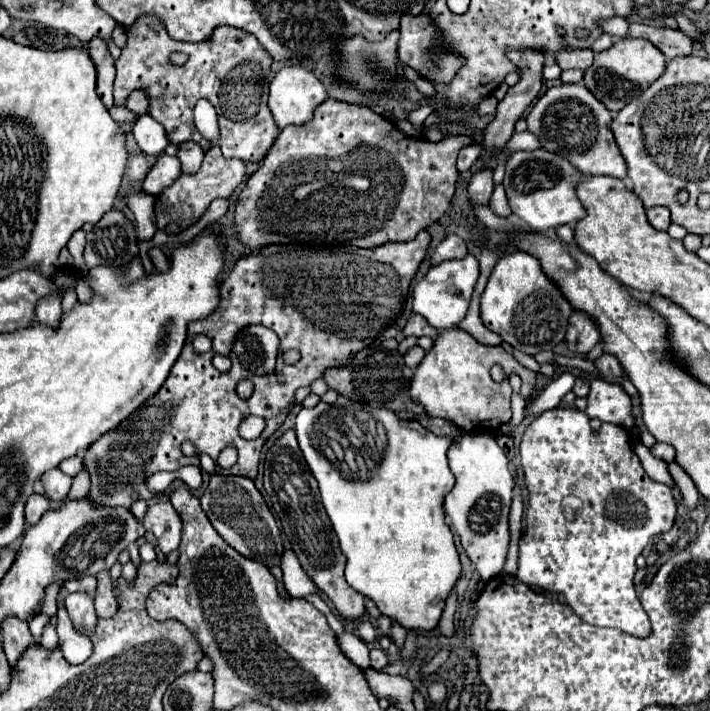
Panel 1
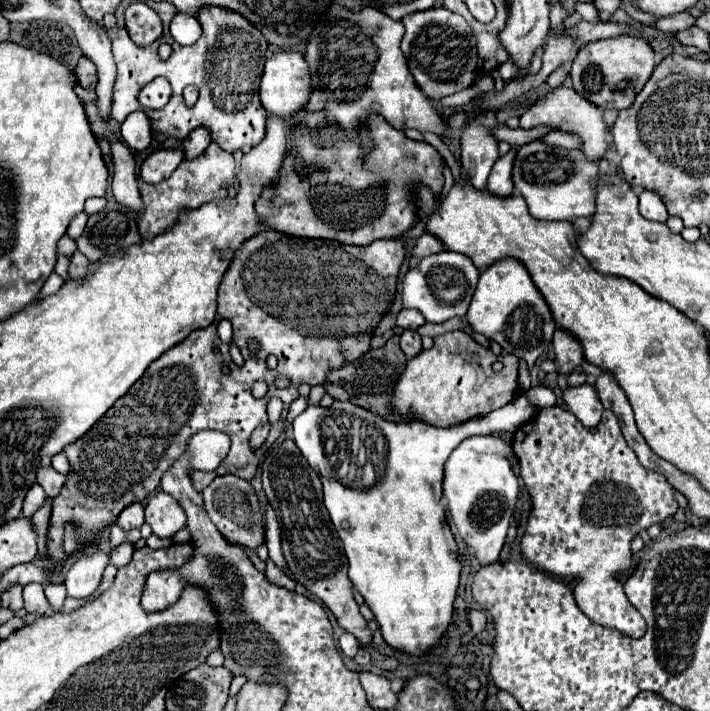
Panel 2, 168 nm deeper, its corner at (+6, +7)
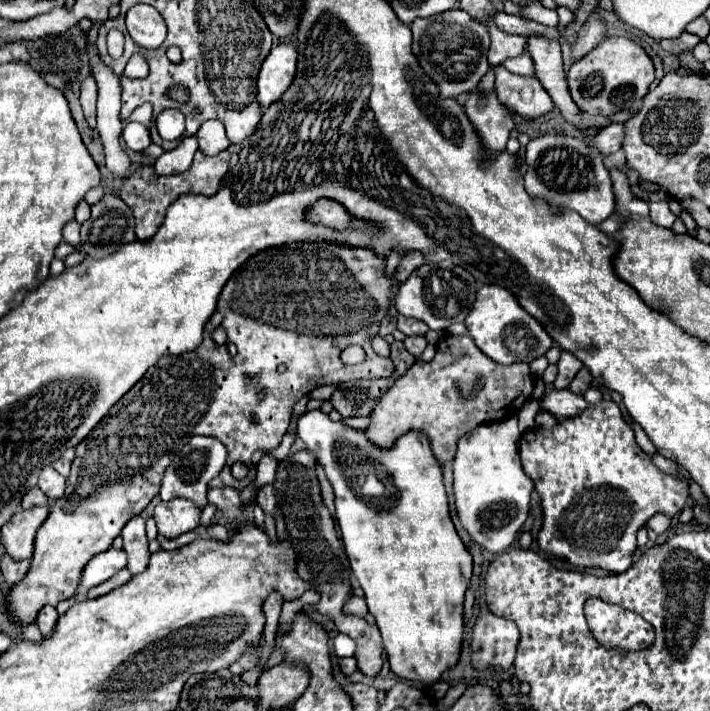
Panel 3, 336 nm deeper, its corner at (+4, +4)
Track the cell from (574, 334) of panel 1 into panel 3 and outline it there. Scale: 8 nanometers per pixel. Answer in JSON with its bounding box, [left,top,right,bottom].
[554,351,582,389]

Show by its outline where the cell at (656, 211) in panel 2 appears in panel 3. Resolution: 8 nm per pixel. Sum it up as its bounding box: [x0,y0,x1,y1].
[648,201,676,229]

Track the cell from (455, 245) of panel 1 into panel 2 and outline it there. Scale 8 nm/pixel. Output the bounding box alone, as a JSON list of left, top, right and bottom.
[412,232,444,258]

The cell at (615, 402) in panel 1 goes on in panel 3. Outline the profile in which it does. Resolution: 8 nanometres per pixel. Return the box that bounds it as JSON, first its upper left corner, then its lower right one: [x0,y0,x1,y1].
[540,389,588,419]

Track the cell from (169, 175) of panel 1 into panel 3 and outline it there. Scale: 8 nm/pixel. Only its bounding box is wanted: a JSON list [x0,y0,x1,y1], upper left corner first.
[154,137,198,175]

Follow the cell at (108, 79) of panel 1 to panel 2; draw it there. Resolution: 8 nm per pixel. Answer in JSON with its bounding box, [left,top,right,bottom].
[76,56,98,88]

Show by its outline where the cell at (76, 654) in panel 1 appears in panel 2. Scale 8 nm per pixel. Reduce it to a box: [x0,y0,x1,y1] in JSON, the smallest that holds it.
[44,584,66,606]

